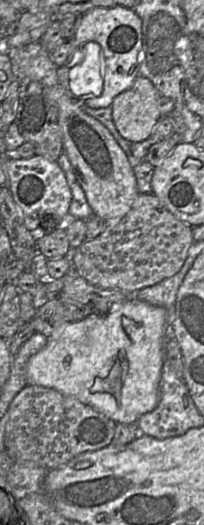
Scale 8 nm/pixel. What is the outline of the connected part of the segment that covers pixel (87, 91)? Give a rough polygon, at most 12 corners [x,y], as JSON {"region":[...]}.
{"region":[[100,46],[82,47],[69,69],[69,92],[84,101],[102,93]]}

